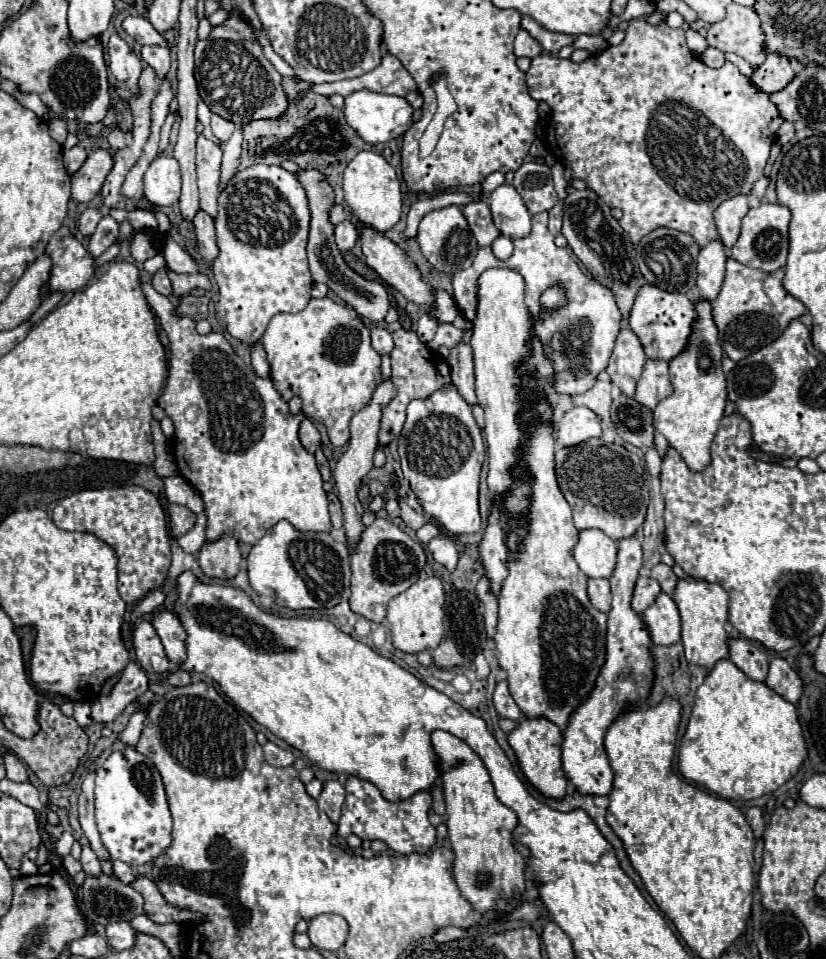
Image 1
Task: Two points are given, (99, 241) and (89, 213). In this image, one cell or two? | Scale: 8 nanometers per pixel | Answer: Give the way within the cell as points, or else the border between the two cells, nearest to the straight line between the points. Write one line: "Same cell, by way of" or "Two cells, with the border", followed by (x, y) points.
Two cells, with the border (89, 237), (92, 236), (92, 234), (96, 231), (96, 226), (98, 225), (98, 222), (100, 222), (100, 220), (103, 218), (103, 215), (105, 213)

